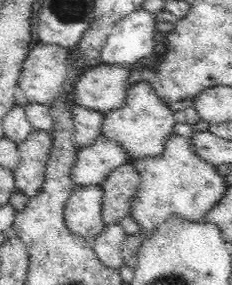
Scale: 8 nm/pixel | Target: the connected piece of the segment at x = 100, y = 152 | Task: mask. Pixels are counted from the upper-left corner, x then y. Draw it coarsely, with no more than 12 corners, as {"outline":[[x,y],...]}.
{"outline":[[100,134],[79,149],[70,172],[77,185],[100,184],[129,162],[117,140]]}

